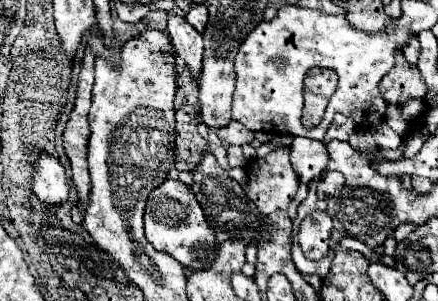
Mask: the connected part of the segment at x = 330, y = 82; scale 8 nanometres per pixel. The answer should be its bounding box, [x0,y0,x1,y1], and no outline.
[303,67,337,127]

